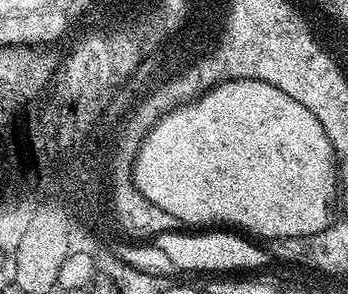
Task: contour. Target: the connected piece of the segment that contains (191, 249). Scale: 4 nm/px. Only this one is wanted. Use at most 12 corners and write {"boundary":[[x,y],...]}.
{"boundary":[[175,229],[154,244],[179,272],[263,270],[269,250],[230,229]]}

